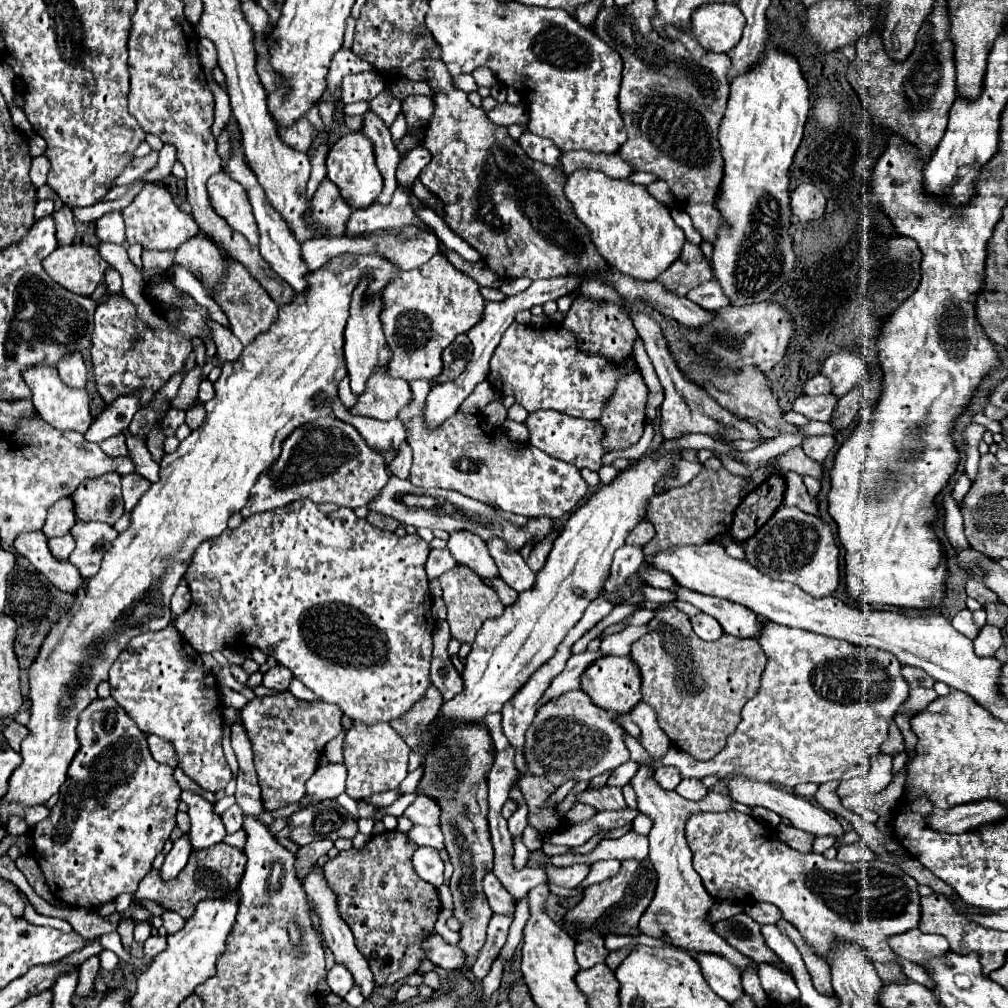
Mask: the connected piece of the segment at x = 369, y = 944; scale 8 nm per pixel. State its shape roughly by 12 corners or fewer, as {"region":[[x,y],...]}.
{"region":[[404,832],[324,864],[376,986],[426,960],[438,890]]}

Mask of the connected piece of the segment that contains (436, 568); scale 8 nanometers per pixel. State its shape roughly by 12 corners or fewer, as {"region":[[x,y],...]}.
{"region":[[448,548],[430,550],[428,578],[438,578],[456,566]]}

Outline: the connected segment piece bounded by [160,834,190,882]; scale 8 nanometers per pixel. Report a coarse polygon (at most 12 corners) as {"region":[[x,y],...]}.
{"region":[[188,836],[174,842],[168,852],[160,878],[174,880],[190,856]]}

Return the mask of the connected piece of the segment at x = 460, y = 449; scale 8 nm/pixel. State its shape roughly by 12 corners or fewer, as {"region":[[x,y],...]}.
{"region":[[412,380],[414,486],[560,518],[588,494],[576,466],[480,414],[424,424]]}

